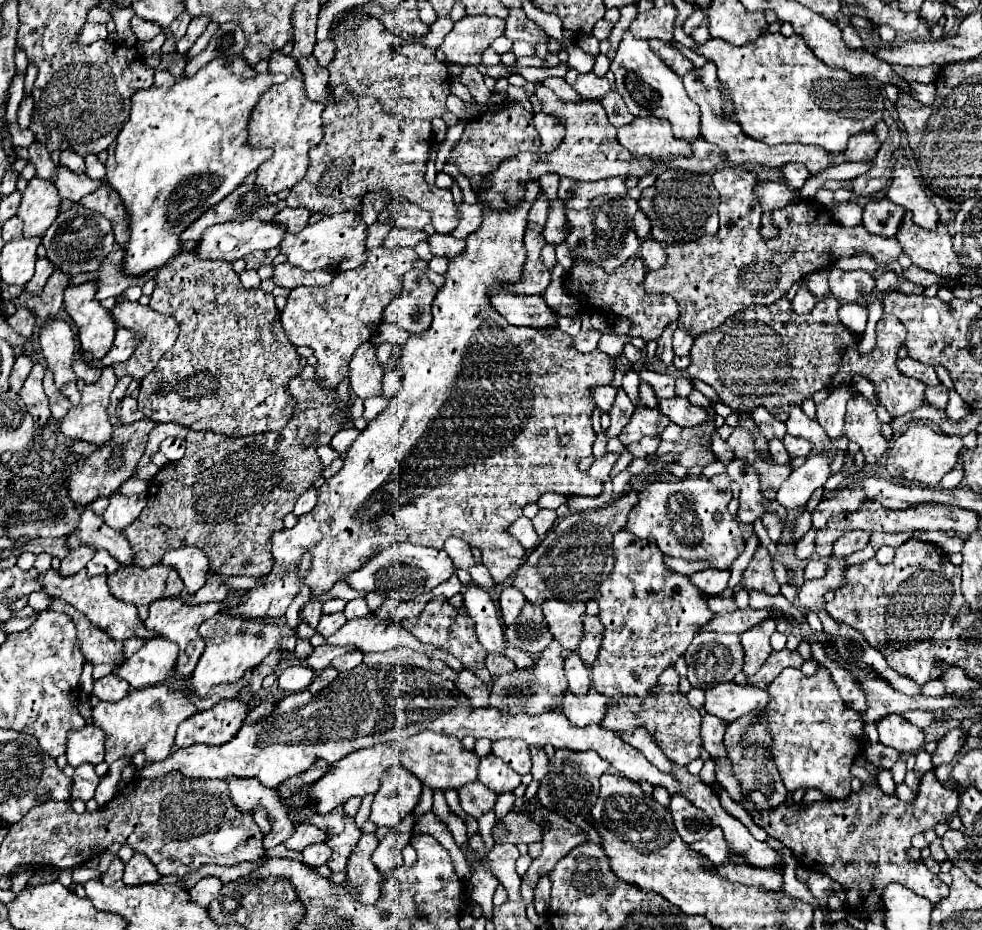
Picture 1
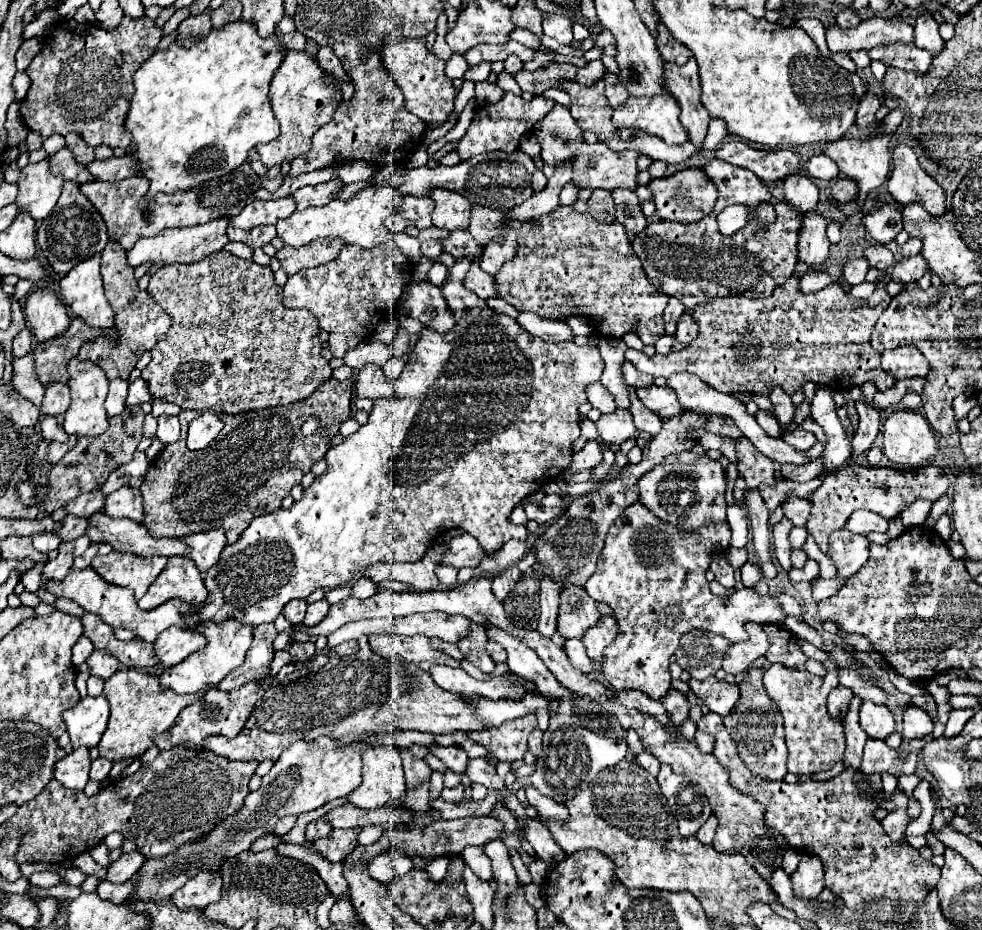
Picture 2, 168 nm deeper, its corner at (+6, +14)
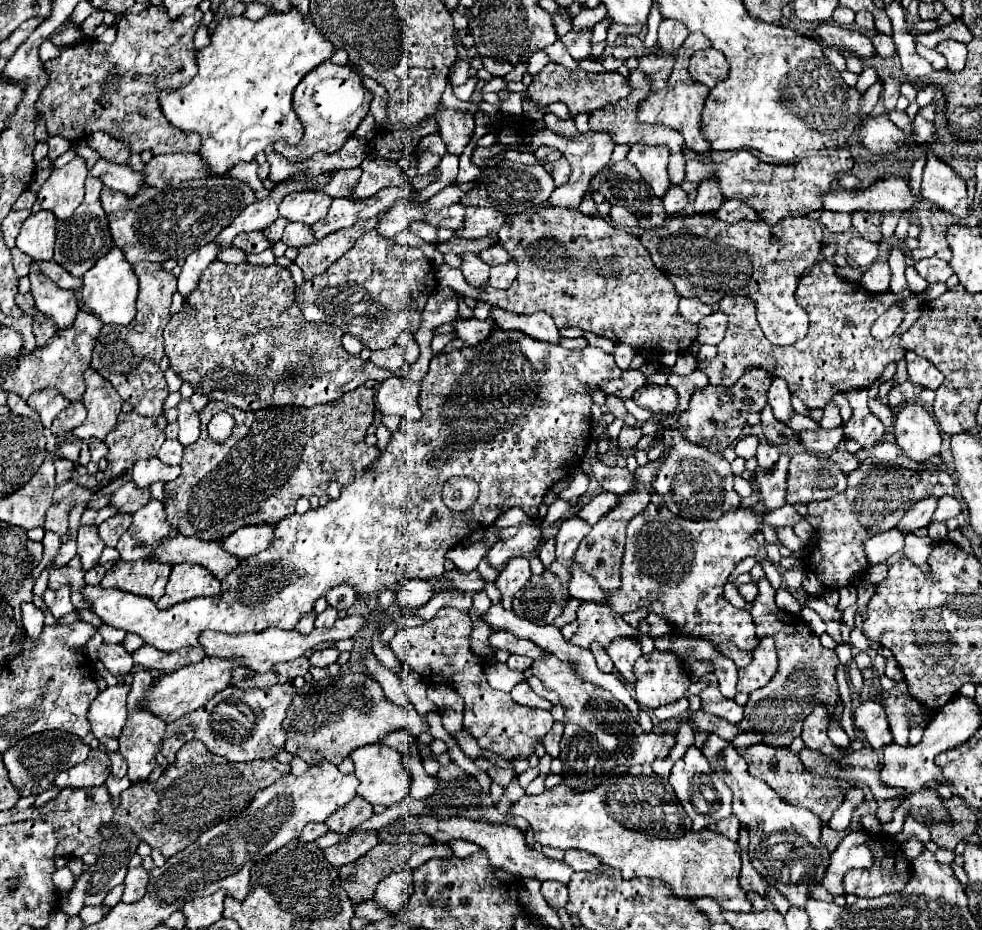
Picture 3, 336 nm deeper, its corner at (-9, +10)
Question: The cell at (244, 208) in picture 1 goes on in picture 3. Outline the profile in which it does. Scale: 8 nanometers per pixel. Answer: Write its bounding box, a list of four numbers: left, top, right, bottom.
[100,176,256,264]

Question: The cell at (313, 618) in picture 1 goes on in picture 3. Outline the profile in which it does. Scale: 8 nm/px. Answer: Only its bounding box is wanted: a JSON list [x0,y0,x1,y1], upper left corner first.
[296,612,316,634]

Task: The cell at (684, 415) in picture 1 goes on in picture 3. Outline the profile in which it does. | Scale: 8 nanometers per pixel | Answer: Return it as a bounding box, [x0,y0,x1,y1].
[632,386,678,414]

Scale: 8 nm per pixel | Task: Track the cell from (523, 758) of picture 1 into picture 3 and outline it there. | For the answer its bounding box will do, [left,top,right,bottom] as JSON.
[390,608,554,760]

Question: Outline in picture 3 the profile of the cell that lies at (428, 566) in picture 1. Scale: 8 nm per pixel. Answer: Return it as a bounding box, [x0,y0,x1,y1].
[488,524,542,568]

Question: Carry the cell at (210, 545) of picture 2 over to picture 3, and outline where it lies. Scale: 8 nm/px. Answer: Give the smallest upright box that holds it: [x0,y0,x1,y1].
[222,524,274,560]

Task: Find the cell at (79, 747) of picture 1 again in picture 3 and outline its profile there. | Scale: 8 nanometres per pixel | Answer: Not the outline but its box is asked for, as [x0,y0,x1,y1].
[88,684,130,740]

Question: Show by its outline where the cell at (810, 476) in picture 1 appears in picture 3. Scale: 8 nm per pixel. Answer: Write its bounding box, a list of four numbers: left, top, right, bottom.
[844,388,886,448]

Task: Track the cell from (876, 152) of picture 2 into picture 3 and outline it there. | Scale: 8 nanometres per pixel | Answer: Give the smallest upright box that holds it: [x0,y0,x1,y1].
[912,112,938,144]

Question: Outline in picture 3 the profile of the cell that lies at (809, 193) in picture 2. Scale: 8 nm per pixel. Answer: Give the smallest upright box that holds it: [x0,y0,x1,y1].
[824,176,918,238]

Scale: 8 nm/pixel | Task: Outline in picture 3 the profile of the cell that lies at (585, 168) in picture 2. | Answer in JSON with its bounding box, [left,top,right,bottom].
[626,144,672,198]

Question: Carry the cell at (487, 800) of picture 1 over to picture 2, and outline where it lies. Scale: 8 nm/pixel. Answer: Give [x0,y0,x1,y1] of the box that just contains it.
[429,746,469,774]

